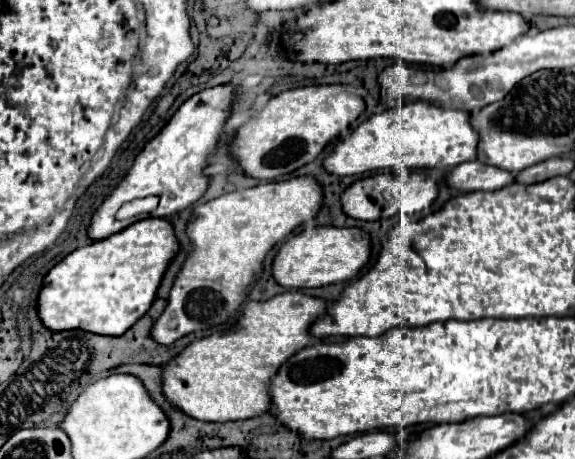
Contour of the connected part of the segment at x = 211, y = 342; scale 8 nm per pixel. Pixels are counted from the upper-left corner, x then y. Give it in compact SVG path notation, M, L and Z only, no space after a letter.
M287 290L277 294L267 302L247 302L243 318L239 320L239 330L225 332L221 336L213 334L209 338L191 342L179 356L163 366L163 392L171 404L189 412L197 420L207 422L227 422L227 420L245 420L255 418L271 410L271 396L269 396L269 382L289 360L289 356L297 354L299 350L313 346L317 342L345 342L347 336L331 336L331 338L315 338L311 334L311 324L325 314L329 302L323 298L313 298L303 292Z

